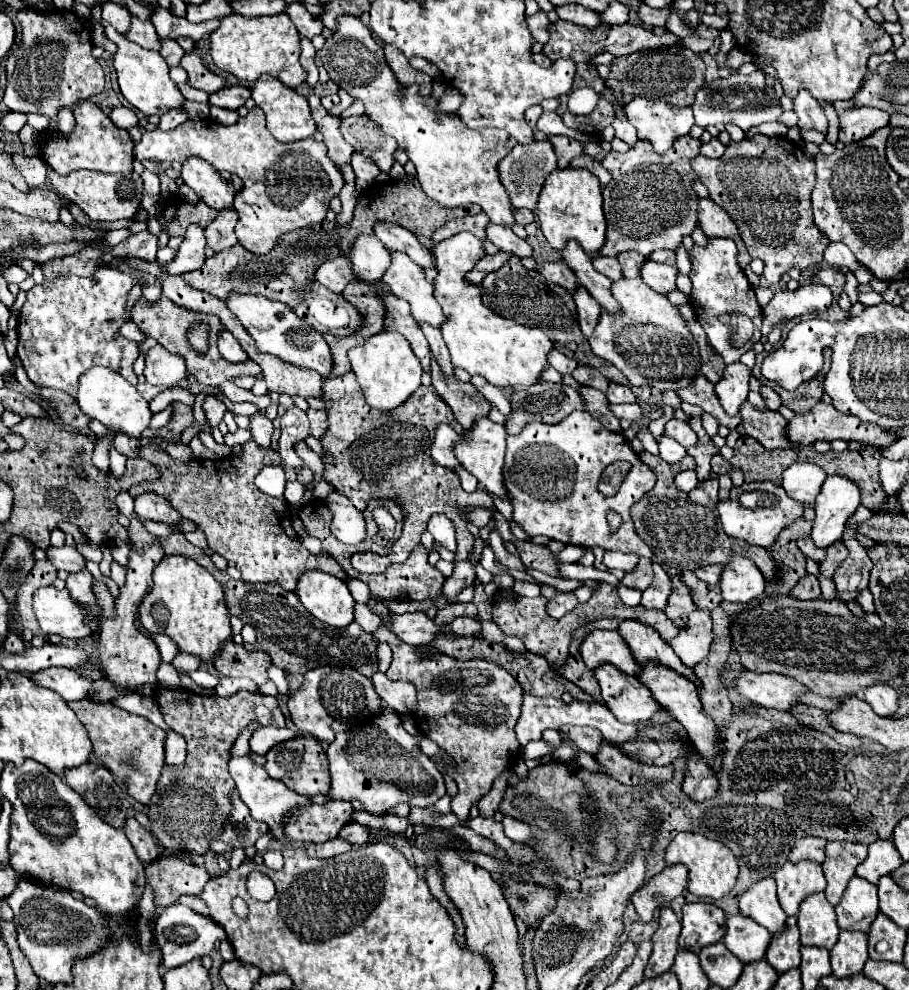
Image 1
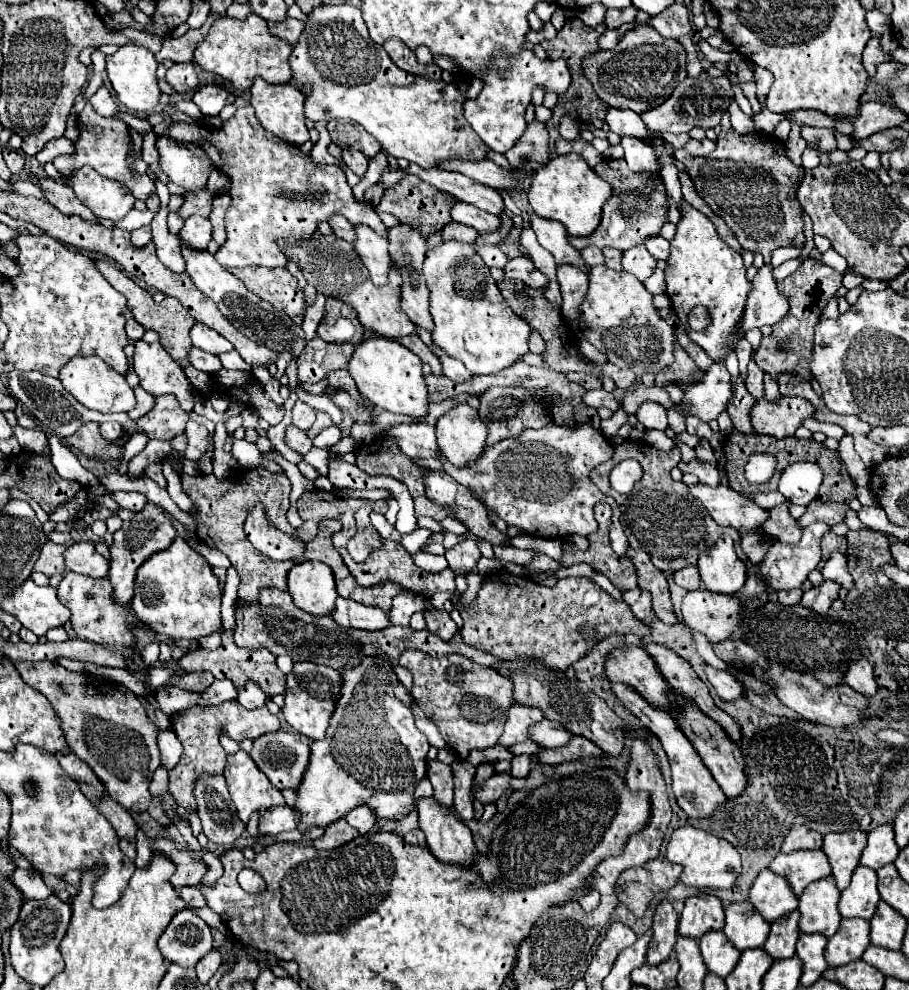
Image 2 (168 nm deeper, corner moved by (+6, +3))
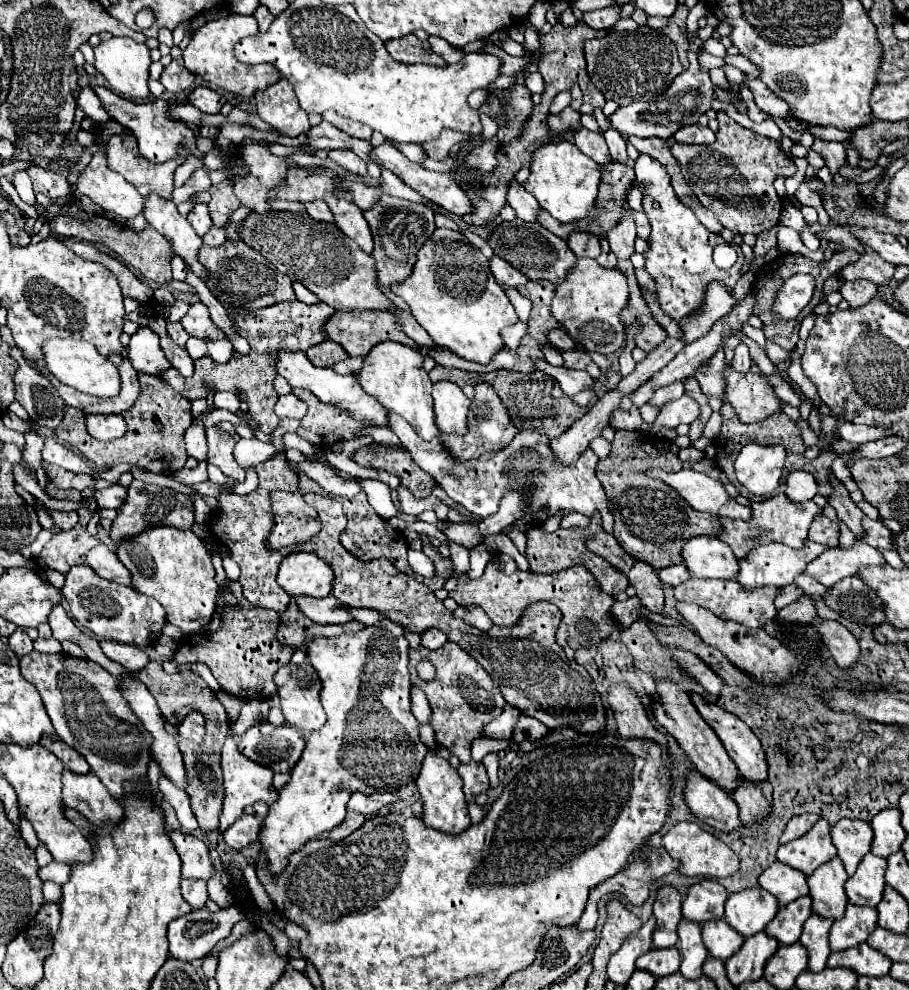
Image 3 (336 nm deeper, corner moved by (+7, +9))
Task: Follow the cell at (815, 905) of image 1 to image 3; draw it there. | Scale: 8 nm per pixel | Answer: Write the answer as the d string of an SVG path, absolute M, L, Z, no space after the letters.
M834 857L832 861L820 865L810 877L810 897L812 897L812 911L824 919L840 919L846 909L846 893L844 881L848 879L842 861Z

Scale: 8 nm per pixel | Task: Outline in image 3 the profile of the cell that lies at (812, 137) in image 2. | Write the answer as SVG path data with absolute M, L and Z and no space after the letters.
M814 137L812 151L816 151L826 161L826 167L830 169L832 175L836 175L838 167L846 161L844 143L840 143L840 141L824 141L820 137Z

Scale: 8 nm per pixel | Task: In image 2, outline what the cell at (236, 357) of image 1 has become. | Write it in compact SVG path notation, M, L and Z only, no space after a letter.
M195 323L193 325L191 343L195 347L207 351L207 353L213 353L213 355L219 355L219 353L225 353L225 351L233 351L233 345L223 335L219 335L211 327L207 327L205 323Z

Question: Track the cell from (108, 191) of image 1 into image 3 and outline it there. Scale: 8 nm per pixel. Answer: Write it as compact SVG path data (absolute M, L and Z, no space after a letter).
M96 151L92 155L92 161L78 177L76 189L82 195L90 197L104 211L114 211L124 219L142 213L144 207L144 199L140 197L136 187L130 185L116 171L108 169L106 155L102 151Z

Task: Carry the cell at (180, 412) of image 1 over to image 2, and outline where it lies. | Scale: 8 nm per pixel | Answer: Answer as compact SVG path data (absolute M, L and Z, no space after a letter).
M187 421L187 453L185 459L191 461L199 461L203 455L211 455L213 457L213 445L209 443L209 433L203 425L195 423L195 421Z

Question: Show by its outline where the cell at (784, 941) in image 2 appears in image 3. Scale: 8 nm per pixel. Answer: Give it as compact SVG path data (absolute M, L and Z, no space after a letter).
M806 895L780 907L776 917L766 927L766 935L776 939L780 945L794 945L800 939L804 921L812 915L810 905L812 905L812 899Z

